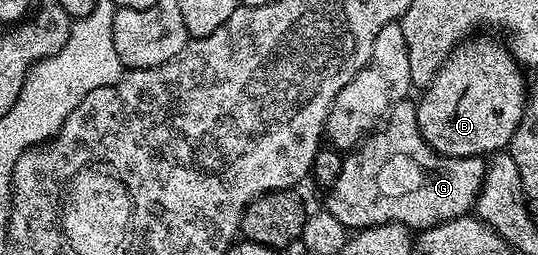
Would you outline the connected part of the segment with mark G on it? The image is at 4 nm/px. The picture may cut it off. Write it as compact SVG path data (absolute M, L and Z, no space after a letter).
M411 99L400 100L389 108L382 121L383 128L384 132L376 130L371 133L370 137L376 144L368 143L365 138L344 156L342 174L338 174L327 193L327 212L334 214L338 222L342 222L349 230L373 228L375 224L389 222L404 224L410 230L423 230L443 224L446 220L457 220L459 216L469 215L473 211L476 195L480 193L484 181L485 157L439 156L422 138L416 117L416 104Z

